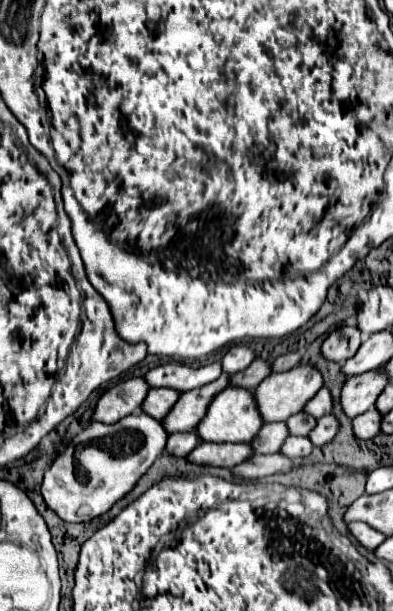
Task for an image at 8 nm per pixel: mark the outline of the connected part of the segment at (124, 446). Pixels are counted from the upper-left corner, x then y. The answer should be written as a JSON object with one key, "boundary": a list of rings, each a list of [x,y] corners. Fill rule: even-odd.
{"boundary":[[[138,411],[112,425],[90,423],[82,433],[78,433],[66,451],[58,455],[52,467],[44,473],[42,497],[46,505],[68,523],[84,523],[98,515],[104,515],[116,501],[120,501],[138,479],[148,471],[148,467],[164,453],[168,433],[162,423]],[[70,473],[82,475],[82,479],[68,479]]]}

